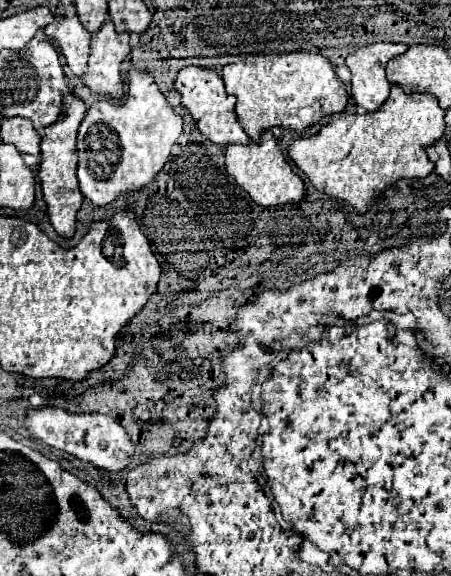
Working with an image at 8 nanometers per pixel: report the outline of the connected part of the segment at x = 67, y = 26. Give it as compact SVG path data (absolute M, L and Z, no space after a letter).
M74 16L74 18L58 18L44 32L46 32L48 40L54 40L58 50L66 58L66 64L72 70L72 74L82 78L88 72L90 34L84 30L78 16Z

